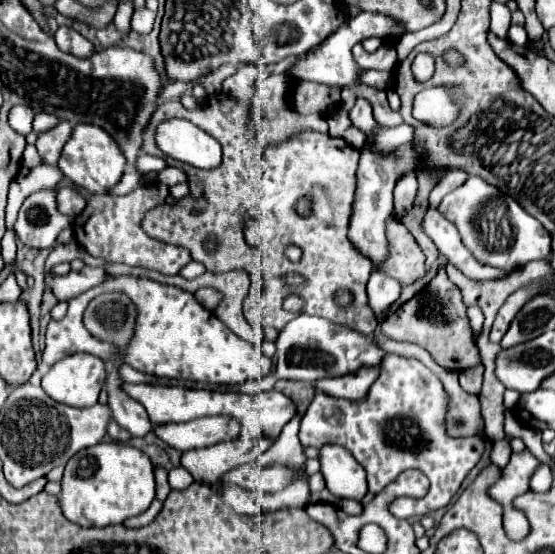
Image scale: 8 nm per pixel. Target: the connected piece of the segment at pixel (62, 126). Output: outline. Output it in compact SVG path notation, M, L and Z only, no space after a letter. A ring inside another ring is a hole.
M60 122L56 128L38 134L36 140L36 148L44 160L44 164L56 164L60 158L60 152L64 148L64 144L68 142L72 134L72 124L70 122Z

